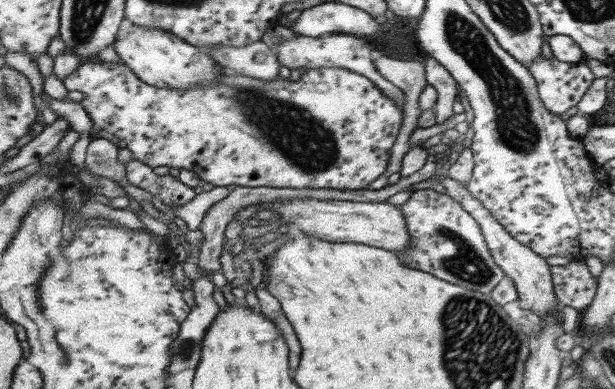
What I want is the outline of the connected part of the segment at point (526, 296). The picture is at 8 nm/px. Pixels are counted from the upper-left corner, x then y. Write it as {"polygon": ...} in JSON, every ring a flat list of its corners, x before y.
{"polygon":[[444,178,442,184,445,185,446,194,452,196,454,200,458,200,480,224,482,234,489,244,493,257,501,265,503,272,515,280,519,292,519,307,532,311,540,319,548,310,554,310,556,308,556,292,553,288,552,272,550,272,550,267,546,261,528,245,524,245,512,237,497,217,493,215,493,212,490,212,490,209,486,208,478,198,472,196,467,184,452,178]]}

